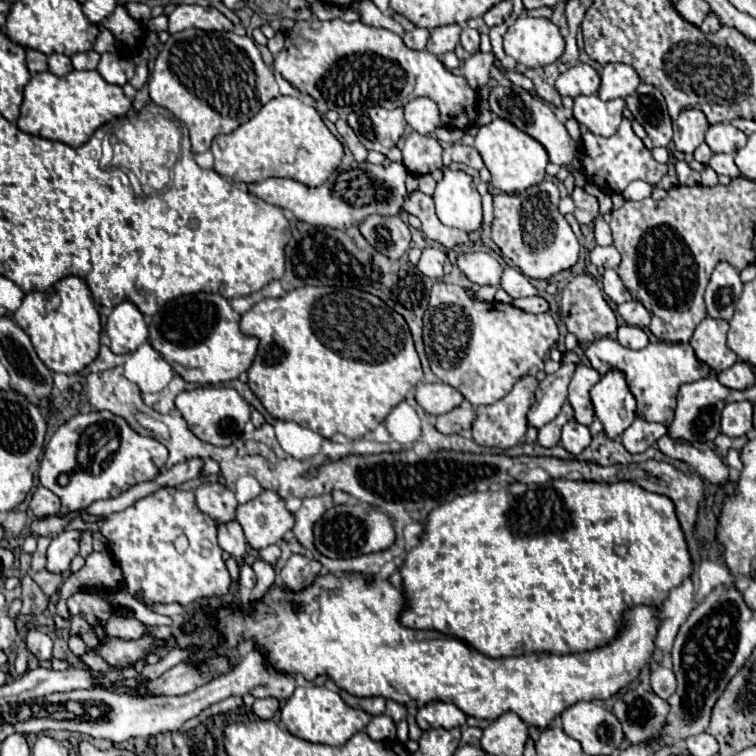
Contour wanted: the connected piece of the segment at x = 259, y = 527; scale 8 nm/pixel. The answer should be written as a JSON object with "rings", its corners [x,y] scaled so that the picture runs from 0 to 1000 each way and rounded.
{"rings":[[[347,648],[336,661],[317,667],[312,688],[328,720],[339,728],[365,720],[389,696],[389,683],[381,677],[376,661],[360,648]]]}

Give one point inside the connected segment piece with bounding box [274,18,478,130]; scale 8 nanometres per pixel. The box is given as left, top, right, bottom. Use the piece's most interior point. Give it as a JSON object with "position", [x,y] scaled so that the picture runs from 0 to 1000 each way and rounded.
{"position":[503,93]}

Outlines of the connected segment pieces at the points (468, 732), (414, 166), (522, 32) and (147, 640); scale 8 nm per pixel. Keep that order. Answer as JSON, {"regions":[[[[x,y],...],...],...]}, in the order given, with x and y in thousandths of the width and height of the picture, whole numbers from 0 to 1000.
{"regions":[[[[622,960],[611,963],[611,981],[614,984],[635,987],[635,976],[638,976],[638,966],[635,963],[622,963]]],[[[545,175],[532,196],[534,220],[545,230],[569,230],[585,222],[585,193],[571,180],[558,180]]],[[[688,21],[667,45],[667,66],[696,90],[714,90],[735,82],[746,69],[746,50],[725,24]]],[[[190,836],[190,841],[183,847],[140,841],[127,860],[148,881],[164,884],[164,881],[177,881],[183,873],[193,870],[201,862],[201,857],[220,857],[220,854],[222,854],[220,847],[204,844],[198,836]]]]}

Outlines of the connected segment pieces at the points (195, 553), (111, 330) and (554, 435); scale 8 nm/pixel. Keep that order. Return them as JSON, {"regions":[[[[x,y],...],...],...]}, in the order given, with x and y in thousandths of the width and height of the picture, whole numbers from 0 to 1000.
{"regions":[[[[212,646],[212,651],[183,661],[175,667],[175,672],[135,688],[138,693],[132,704],[140,709],[146,730],[164,757],[164,780],[169,780],[175,788],[180,788],[183,780],[190,780],[190,791],[196,796],[238,796],[243,804],[249,804],[259,794],[296,788],[304,780],[307,767],[294,741],[294,725],[286,717],[286,690],[259,672],[257,651],[238,646]]],[[[175,399],[156,402],[140,426],[140,442],[146,447],[146,463],[151,468],[172,468],[185,455],[196,452],[196,431],[188,413]]],[[[746,534],[743,537],[743,545],[730,556],[725,558],[722,563],[714,566],[712,571],[712,585],[720,590],[720,593],[730,593],[741,585],[741,571],[743,571],[743,563],[759,553],[759,542],[754,534]]]]}

